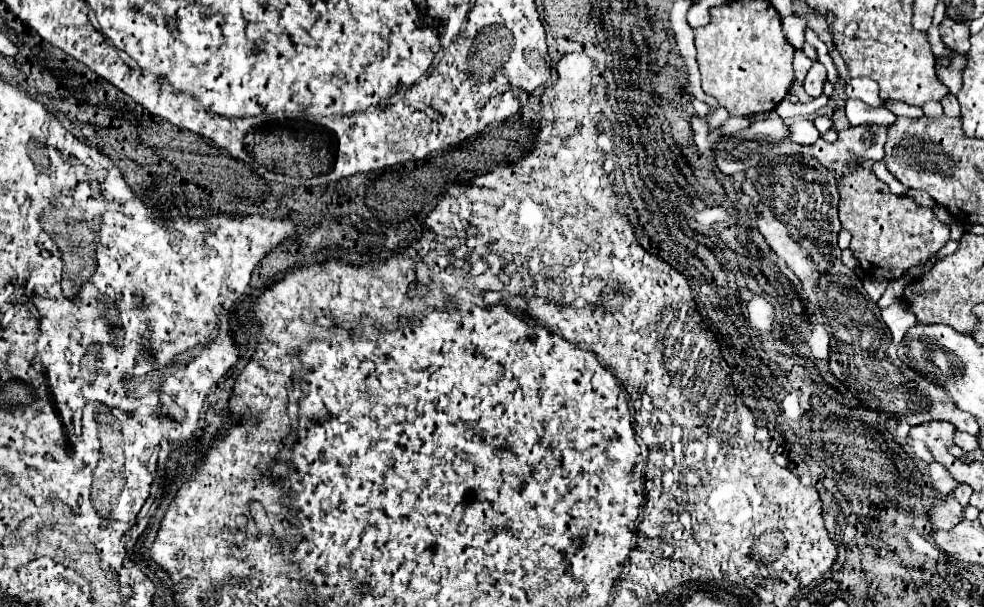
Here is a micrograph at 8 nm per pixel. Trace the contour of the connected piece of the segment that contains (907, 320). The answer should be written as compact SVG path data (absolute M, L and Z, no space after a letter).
M902 301L886 307L882 311L882 319L888 325L888 329L892 333L892 341L896 343L896 346L900 345L900 341L904 337L904 331L908 331L916 323L916 317L914 317L912 309L906 307L906 303L902 303Z

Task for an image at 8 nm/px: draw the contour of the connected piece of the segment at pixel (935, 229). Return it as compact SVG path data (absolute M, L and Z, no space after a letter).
M858 165L854 171L842 175L838 179L838 193L840 223L852 233L850 251L868 277L900 279L908 269L926 263L948 241L948 223L938 221L932 209L916 205L914 199L892 195L890 189L872 175L868 165Z

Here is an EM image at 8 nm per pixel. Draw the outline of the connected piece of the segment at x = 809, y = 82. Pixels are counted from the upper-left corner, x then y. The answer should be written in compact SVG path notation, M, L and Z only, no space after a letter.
M814 61L812 69L808 71L808 75L806 75L806 79L804 79L804 89L806 89L806 93L808 93L810 97L820 97L820 95L822 95L822 83L824 83L824 79L826 79L826 69L824 69L824 65L818 63L818 61Z

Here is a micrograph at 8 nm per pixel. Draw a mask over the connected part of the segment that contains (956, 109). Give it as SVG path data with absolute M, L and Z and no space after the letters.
M948 94L940 101L944 114L949 117L960 116L960 105L955 95Z

